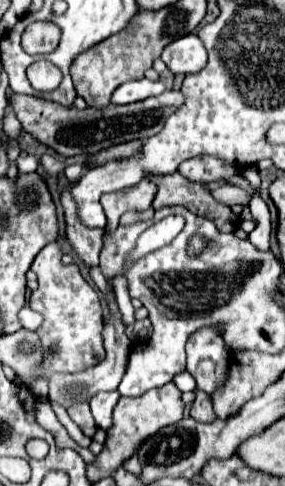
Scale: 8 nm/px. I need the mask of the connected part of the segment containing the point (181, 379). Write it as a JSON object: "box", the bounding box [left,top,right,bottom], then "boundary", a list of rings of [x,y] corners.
{"box":[173,371,195,391],"boundary":[[[187,371],[175,375],[175,377],[173,377],[173,383],[175,383],[177,389],[181,389],[181,391],[193,391],[193,389],[195,389],[195,381],[193,381],[191,373],[187,373]]]}

